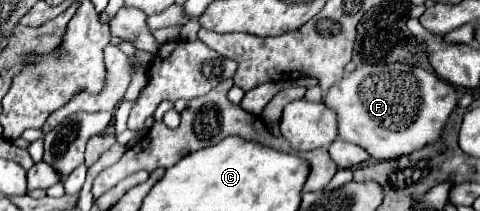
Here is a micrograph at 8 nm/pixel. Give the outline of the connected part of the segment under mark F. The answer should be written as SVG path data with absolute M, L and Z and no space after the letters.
M363 63L327 91L325 105L337 113L339 137L343 141L363 147L377 161L391 161L441 139L447 117L459 105L459 93L435 73L421 67Z

